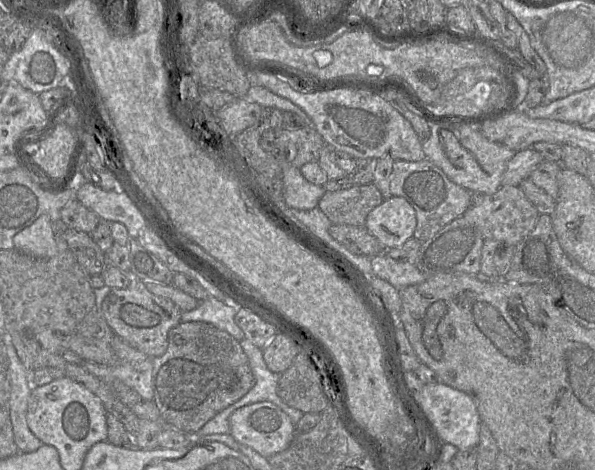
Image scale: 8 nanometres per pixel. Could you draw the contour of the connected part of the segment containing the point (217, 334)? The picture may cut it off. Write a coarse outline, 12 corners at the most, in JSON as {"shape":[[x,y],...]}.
{"shape":[[180,322],[152,358],[166,427],[195,435],[254,376],[240,343]]}

